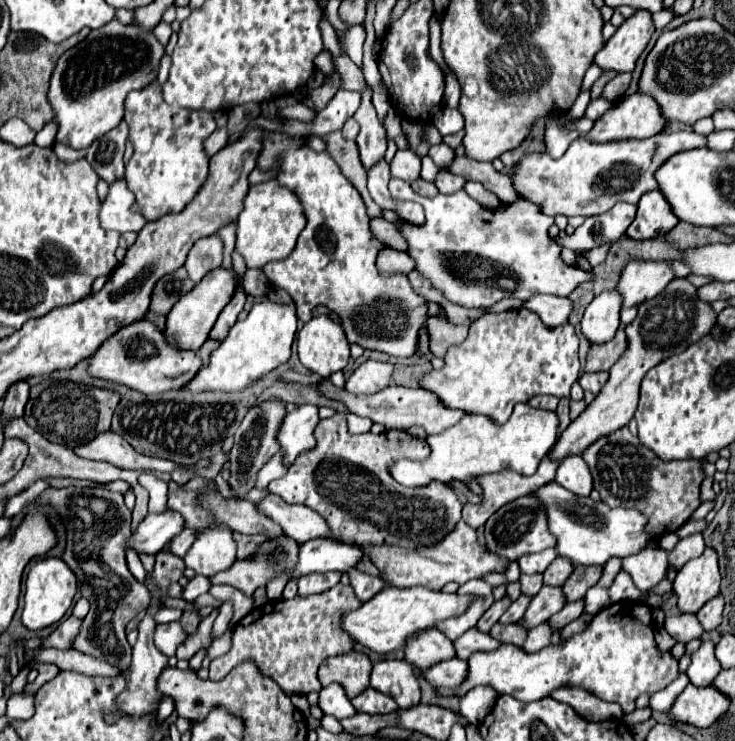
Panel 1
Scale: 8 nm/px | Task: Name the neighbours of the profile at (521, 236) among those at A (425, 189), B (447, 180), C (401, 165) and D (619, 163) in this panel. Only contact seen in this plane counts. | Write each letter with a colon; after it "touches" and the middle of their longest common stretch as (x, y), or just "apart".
A: touches (421, 194)
B: touches (452, 193)
C: touches (402, 179)
D: touches (538, 208)

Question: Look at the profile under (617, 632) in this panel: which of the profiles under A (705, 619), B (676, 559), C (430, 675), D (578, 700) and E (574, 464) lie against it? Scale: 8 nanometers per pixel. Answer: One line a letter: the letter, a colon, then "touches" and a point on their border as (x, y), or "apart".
A: apart
B: apart
C: touches (459, 684)
D: touches (592, 694)
E: apart

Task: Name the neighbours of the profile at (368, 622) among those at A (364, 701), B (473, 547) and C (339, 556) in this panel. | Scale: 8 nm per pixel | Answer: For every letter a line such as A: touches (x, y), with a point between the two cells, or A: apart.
A: apart
B: touches (413, 586)
C: apart

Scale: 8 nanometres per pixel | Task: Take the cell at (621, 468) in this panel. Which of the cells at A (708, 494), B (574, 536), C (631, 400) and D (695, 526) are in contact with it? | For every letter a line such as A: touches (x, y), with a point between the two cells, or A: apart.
A: touches (699, 490)
B: touches (636, 510)
C: touches (600, 437)
D: touches (683, 523)

